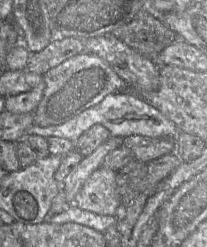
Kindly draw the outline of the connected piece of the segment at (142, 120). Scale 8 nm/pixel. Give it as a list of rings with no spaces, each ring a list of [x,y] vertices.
[[[132,90],[109,94],[100,103],[82,111],[61,125],[47,127],[33,125],[27,130],[26,135],[39,135],[46,139],[49,137],[60,137],[75,142],[83,133],[96,124],[106,127],[111,137],[114,138],[125,138],[133,135],[152,138],[173,138],[176,141],[177,148],[179,129],[176,124]]]

